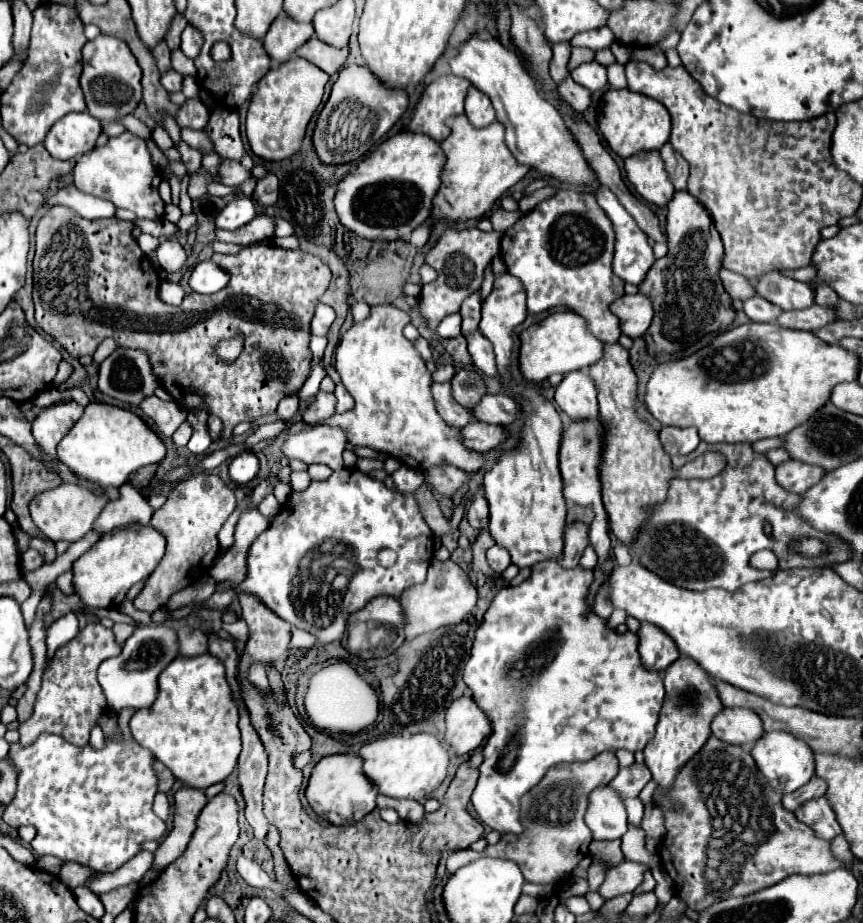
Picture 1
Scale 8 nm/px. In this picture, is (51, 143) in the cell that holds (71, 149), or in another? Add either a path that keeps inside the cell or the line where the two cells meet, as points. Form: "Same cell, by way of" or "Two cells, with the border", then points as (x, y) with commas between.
Same cell, by way of (59, 150)

